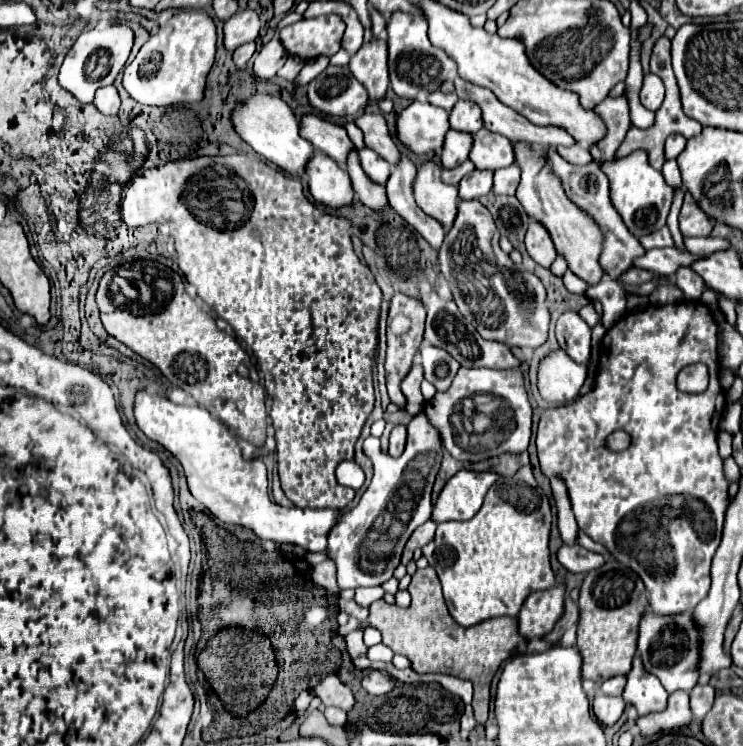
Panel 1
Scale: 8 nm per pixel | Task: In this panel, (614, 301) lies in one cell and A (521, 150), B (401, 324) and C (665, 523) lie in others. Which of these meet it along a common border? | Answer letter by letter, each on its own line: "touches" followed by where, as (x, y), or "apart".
A: touches (599, 282)
B: apart
C: touches (616, 321)

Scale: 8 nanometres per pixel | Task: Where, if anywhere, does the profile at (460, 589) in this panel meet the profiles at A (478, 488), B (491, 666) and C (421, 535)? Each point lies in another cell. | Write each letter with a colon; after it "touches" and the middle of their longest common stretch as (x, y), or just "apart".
A: touches (477, 512)
B: touches (451, 614)
C: touches (431, 538)

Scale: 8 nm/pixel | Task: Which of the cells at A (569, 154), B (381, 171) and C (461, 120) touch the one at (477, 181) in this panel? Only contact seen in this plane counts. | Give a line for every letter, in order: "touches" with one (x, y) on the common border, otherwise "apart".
A: apart
B: apart
C: apart

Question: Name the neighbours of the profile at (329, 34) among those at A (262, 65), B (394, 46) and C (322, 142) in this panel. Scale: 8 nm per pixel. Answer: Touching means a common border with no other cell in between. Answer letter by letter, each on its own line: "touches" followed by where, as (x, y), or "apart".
A: touches (283, 46)
B: apart
C: apart

